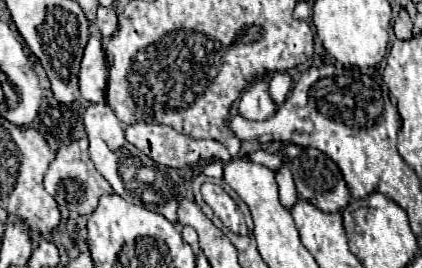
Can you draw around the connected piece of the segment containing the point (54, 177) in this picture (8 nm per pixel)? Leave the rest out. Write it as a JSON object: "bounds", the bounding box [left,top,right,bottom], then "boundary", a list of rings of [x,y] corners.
{"bounds":[43,137,113,215],"boundary":[[[87,137],[71,141],[67,145],[59,145],[55,149],[55,157],[53,157],[53,161],[47,167],[43,185],[45,185],[45,191],[49,195],[53,195],[53,199],[59,205],[59,209],[69,211],[69,213],[79,213],[79,215],[93,213],[99,197],[107,195],[107,193],[113,193],[111,185],[95,169],[93,161],[89,157],[89,141],[87,141]]]}

